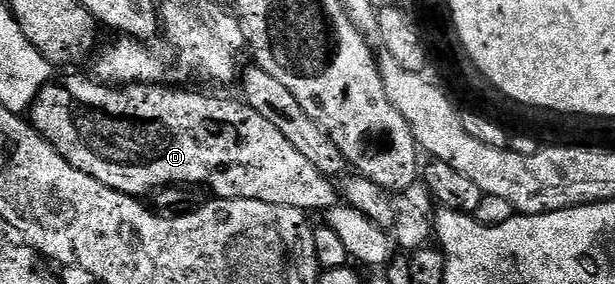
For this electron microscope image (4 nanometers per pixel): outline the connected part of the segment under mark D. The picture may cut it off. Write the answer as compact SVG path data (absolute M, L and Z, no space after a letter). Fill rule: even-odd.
M87 75L87 77L62 77L60 79L58 77L43 86L36 95L34 104L28 110L28 120L44 140L52 143L52 147L56 147L56 151L60 155L64 155L64 159L68 159L68 163L72 167L92 175L100 183L125 193L127 197L142 199L147 196L145 193L152 192L151 194L153 194L155 191L161 191L167 187L207 185L214 192L211 194L215 198L224 201L228 199L256 199L260 203L296 207L303 211L311 211L310 209L325 211L339 204L340 193L336 188L335 182L331 178L324 176L316 167L312 167L312 163L308 163L308 159L304 159L304 155L300 155L300 151L296 151L296 147L292 147L292 143L288 143L288 139L284 139L284 135L280 135L280 131L276 131L276 127L272 127L272 123L268 123L268 119L262 118L261 115L256 115L256 111L252 111L250 105L243 103L241 100L238 100L239 102L221 101L218 97L205 97L202 93L189 93L186 89L165 89L166 87L162 83L152 85L107 85L90 75Z

